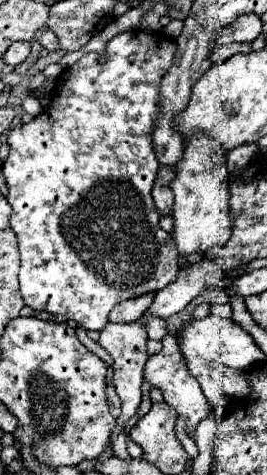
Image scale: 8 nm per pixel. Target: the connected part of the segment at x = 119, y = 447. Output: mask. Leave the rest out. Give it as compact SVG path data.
M124 429L118 431L118 435L116 435L114 443L112 443L112 449L114 449L116 457L120 457L120 459L130 459L130 455L126 453L126 441L128 441L128 437L126 437Z

